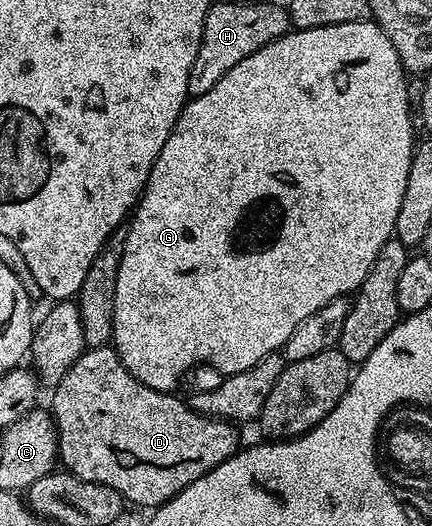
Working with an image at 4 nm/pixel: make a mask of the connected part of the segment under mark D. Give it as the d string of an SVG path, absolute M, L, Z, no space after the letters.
M110 346L101 348L87 347L78 361L70 367L68 374L64 374L64 378L53 389L53 392L54 408L52 407L52 415L54 426L58 429L58 458L61 467L65 471L72 473L73 476L79 476L82 480L97 482L97 484L103 484L104 486L112 486L112 490L120 493L127 505L139 504L142 508L154 510L163 504L167 504L177 492L184 491L189 484L196 482L196 478L200 478L204 474L211 472L216 466L220 466L220 462L224 462L228 457L233 456L240 448L238 432L234 429L237 427L231 421L203 414L197 407L195 407L196 409L189 408L184 401L177 400L177 395L161 392L160 390L152 390L148 386L144 386L144 382L140 382L130 373L122 364L122 360L117 352Z

